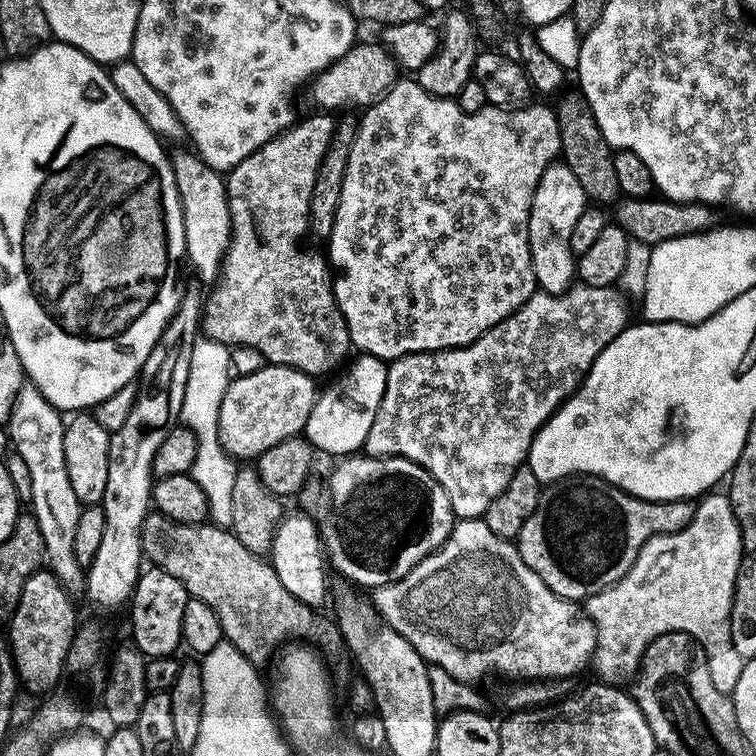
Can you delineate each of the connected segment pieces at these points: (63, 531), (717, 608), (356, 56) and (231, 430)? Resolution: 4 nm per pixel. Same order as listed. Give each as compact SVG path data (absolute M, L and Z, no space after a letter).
M28 382L16 396L16 407L7 421L6 431L22 462L26 462L26 466L29 467L32 478L30 501L32 512L36 515L34 524L42 530L47 567L65 589L72 590L85 583L86 572L74 552L74 534L78 530L82 505L71 489L66 474L64 425L61 413Z
M708 494L696 504L694 518L682 530L660 536L660 636L669 632L684 632L692 636L704 649L708 659L708 673L718 690L731 694L742 678L745 660L734 650L730 634L730 610L732 592L736 588L736 571L740 568L742 545L740 528L727 495Z
M353 43L347 54L341 60L336 60L327 70L320 73L311 85L312 96L321 104L321 109L332 110L339 104L364 104L371 106L384 93L392 89L398 79L398 60L383 43L360 44Z
M268 364L254 374L236 376L228 385L218 414L221 447L237 461L252 462L270 446L301 435L318 395L316 384L313 377L281 364Z

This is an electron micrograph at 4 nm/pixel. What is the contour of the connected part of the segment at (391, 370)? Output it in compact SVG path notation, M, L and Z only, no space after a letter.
M573 283L566 292L554 293L537 290L529 300L502 322L495 324L477 335L475 340L469 340L454 348L443 348L441 352L411 352L409 356L399 356L397 360L388 364L388 377L386 378L386 390L382 394L382 402L378 406L378 414L374 418L374 426L370 426L370 432L366 434L366 442L363 451L372 458L399 458L412 460L420 467L426 469L434 479L440 483L442 490L450 498L450 506L453 513L461 520L474 520L483 517L484 512L502 494L506 482L516 473L516 469L527 461L528 451L532 440L536 437L536 431L540 429L557 408L576 393L576 389L584 382L592 364L602 354L604 347L618 334L629 327L628 304L620 293L619 287L595 288L589 284Z

